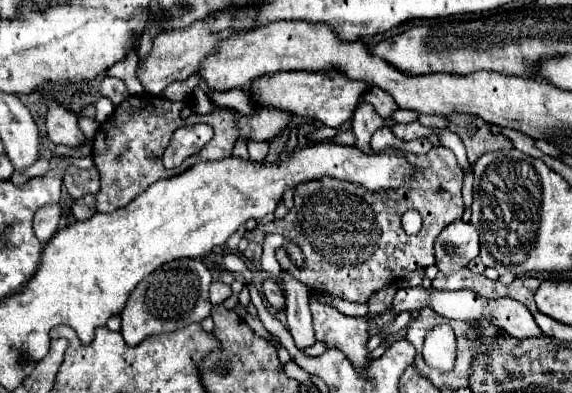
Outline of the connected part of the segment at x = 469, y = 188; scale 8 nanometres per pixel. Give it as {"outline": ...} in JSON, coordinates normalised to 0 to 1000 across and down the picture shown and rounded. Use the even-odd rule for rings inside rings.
{"outline":[[[827,433],[813,438],[813,453],[809,453],[809,514],[813,514],[813,524],[823,524],[823,509],[827,509]]]}

